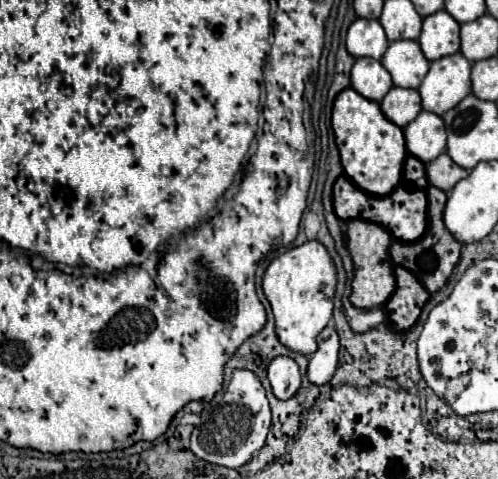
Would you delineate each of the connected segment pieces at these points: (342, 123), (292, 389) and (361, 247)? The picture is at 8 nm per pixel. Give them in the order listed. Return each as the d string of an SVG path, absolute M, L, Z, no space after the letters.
M345 88L333 102L331 124L335 132L335 144L341 154L341 166L347 178L363 192L385 196L395 190L401 180L401 168L405 162L405 138L403 130L385 120L377 102L371 102L357 94L353 88Z
M277 356L275 360L271 360L271 364L267 368L267 378L271 382L275 398L279 398L279 400L293 398L301 386L301 376L299 376L297 364L285 356Z
M351 220L347 224L347 248L355 268L355 276L351 282L351 296L349 296L353 306L363 310L379 308L393 294L395 280L393 280L393 262L389 258L391 242L393 242L391 234L379 224L365 222L365 220Z

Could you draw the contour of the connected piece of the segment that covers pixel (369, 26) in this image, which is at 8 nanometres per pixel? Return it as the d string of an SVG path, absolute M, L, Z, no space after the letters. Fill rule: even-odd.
M357 18L347 32L347 52L355 58L379 60L389 46L379 20Z

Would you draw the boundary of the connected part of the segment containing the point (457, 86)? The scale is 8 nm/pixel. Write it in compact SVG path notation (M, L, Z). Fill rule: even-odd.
M459 52L431 62L427 76L417 88L421 108L437 116L443 116L447 110L455 108L465 96L471 94L469 72L471 62L467 62Z

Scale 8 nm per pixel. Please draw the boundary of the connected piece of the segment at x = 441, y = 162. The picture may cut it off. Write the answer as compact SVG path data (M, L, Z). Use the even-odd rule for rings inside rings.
M447 154L437 156L437 160L431 160L427 164L427 180L431 186L449 192L459 180L463 180L469 172L463 168L457 168L457 164L453 164L453 160L449 160Z

